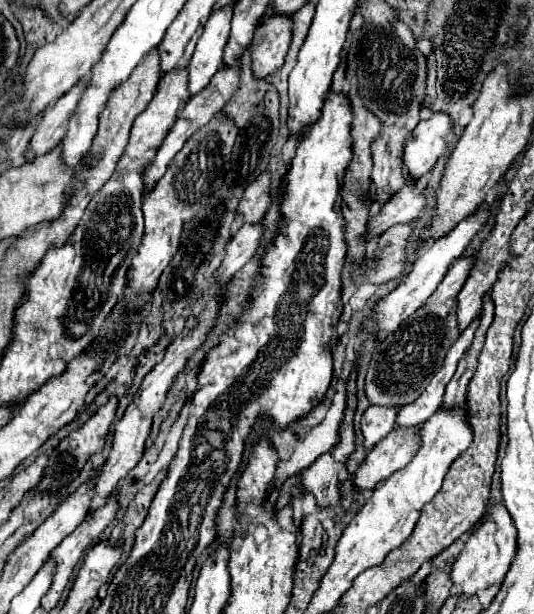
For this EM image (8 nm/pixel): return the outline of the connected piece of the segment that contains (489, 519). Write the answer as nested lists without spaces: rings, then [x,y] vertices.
[[[503,505],[489,507],[485,521],[467,539],[461,555],[453,563],[451,581],[455,587],[459,587],[461,595],[473,597],[477,591],[501,585],[503,577],[507,575],[507,569],[511,567],[511,561],[515,561],[515,525]]]

